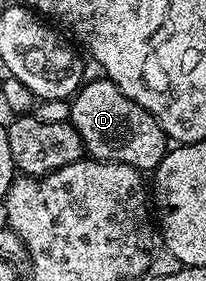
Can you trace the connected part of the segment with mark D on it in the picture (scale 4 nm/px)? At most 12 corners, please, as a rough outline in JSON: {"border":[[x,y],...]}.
{"border":[[106,77],[72,96],[91,158],[155,172],[162,125]]}

